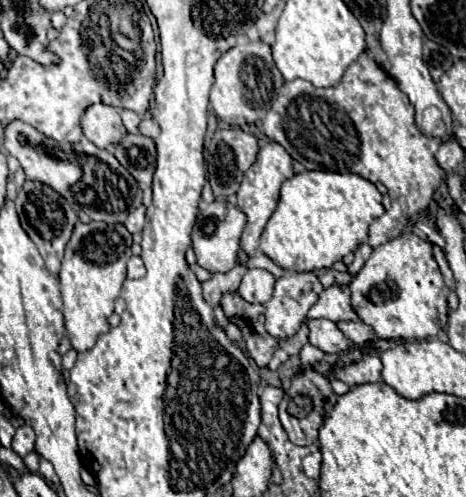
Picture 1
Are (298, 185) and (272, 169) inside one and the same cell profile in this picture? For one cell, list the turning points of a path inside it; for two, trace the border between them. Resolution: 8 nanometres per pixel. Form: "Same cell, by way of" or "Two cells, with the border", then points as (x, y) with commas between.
Two cells, with the border (259, 252), (261, 234), (263, 234), (269, 218), (277, 209), (281, 186), (285, 180), (292, 178), (294, 174)

